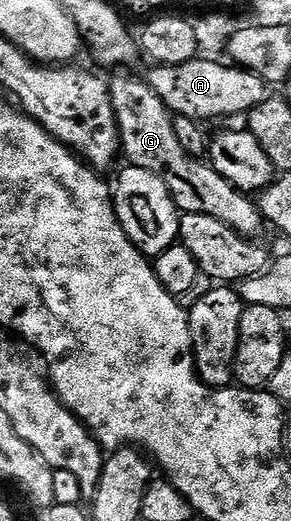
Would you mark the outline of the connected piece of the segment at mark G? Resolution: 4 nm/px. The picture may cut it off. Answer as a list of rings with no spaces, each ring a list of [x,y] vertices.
[[[119,71],[112,77],[115,78],[110,78],[109,92],[119,128],[121,153],[124,158],[127,156],[126,164],[153,171],[153,175],[169,187],[180,214],[209,215],[237,230],[242,237],[258,238],[258,233],[265,229],[258,204],[225,180],[206,160],[191,157],[189,151],[181,147],[181,139],[177,139],[175,130],[175,117],[165,103],[161,103],[157,91],[153,91],[142,76],[134,77],[131,71]]]

